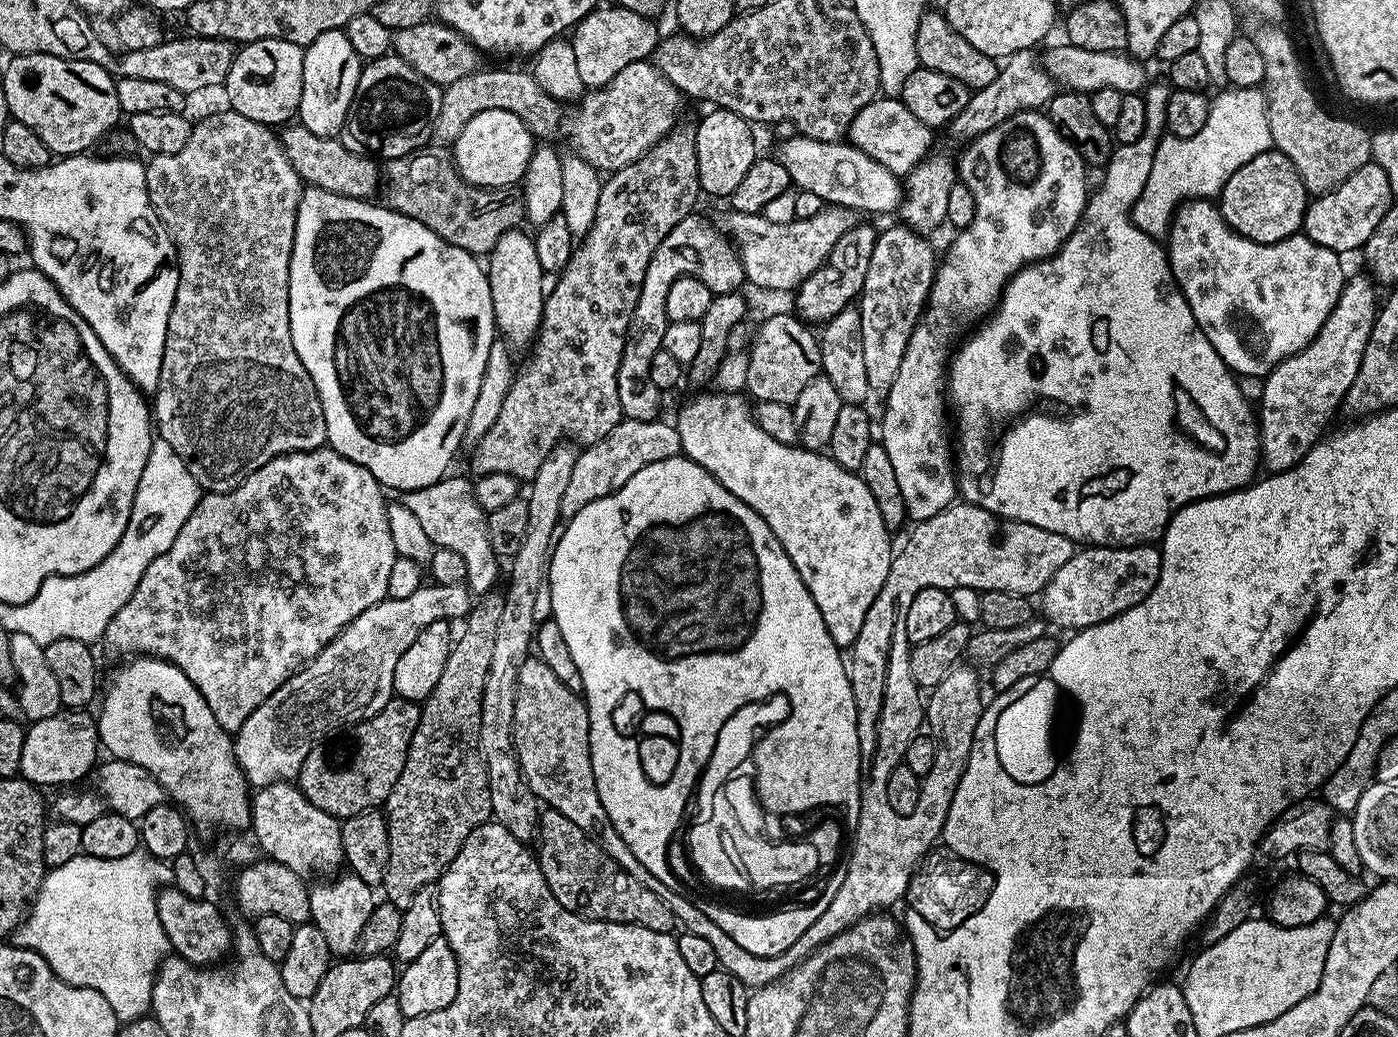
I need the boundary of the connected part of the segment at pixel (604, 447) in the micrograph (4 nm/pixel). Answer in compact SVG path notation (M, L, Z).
M664 418L654 420L621 419L614 430L606 438L596 444L587 445L577 455L574 471L570 473L570 482L562 497L561 517L571 518L582 510L582 506L590 506L598 498L606 498L612 492L618 491L642 466L650 466L650 462L662 462L671 456L681 455L680 439L675 423L664 421Z

